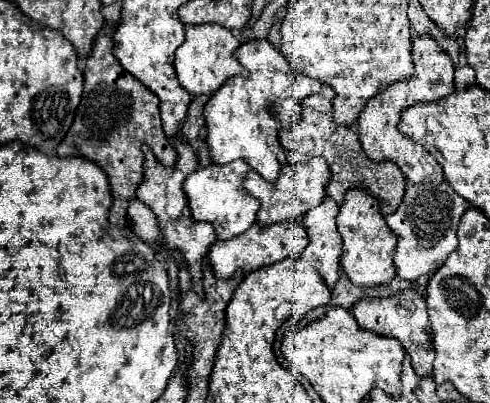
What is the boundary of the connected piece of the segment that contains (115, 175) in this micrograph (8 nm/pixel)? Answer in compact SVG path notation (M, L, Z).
M105 25L95 39L91 55L85 59L85 89L75 113L71 131L57 147L59 157L85 157L99 163L109 177L113 205L109 211L109 223L113 227L127 227L127 201L135 197L135 189L143 179L143 151L141 143L147 143L163 165L175 163L175 149L167 141L159 119L159 99L139 79L129 75L117 57L113 55L113 33L117 25Z

